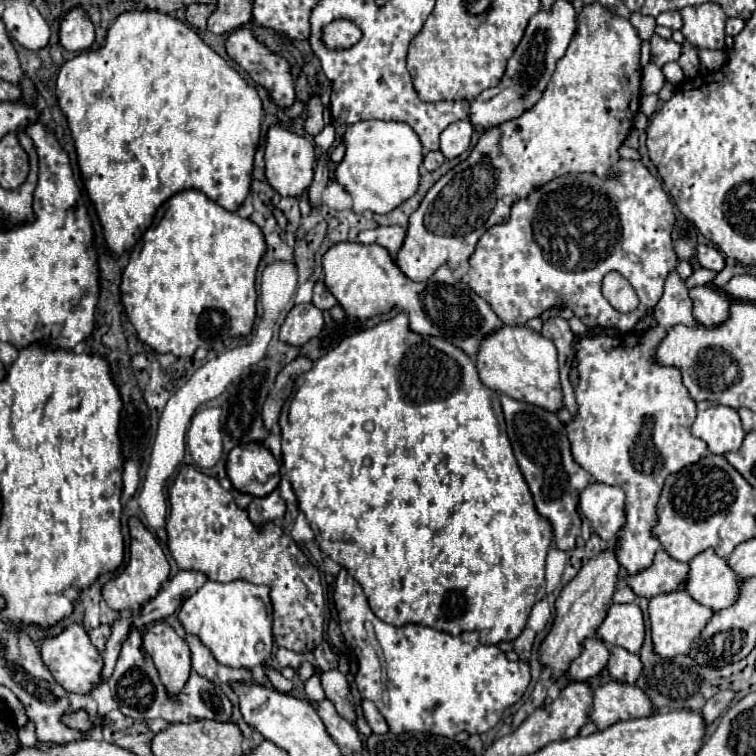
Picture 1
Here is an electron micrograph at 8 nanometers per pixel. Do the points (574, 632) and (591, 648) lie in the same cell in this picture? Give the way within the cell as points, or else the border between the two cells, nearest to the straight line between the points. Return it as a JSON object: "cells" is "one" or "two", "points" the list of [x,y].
{"cells":"two","points":[[563,676],[570,663],[577,659],[578,655],[582,652],[582,643],[588,637],[595,636]]}

